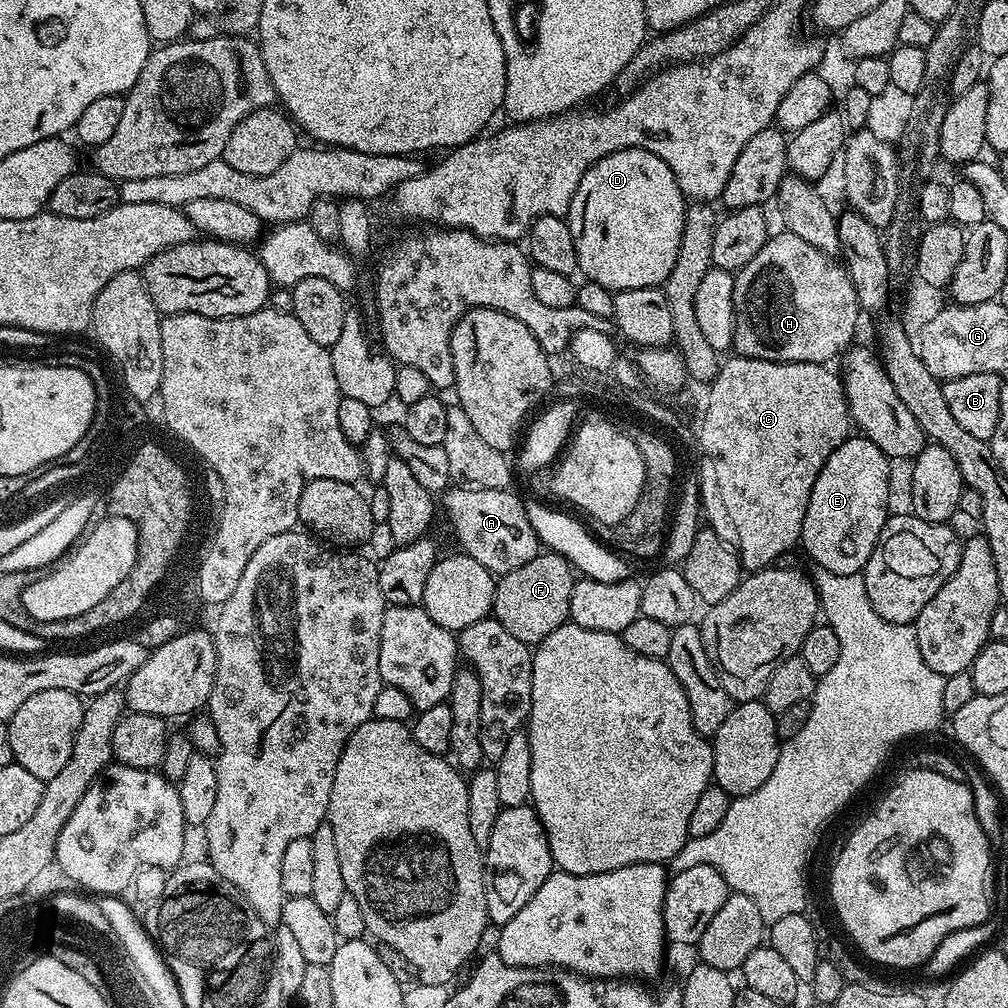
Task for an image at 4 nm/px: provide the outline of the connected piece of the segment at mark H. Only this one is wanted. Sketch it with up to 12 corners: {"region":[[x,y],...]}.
{"region":[[787,230],[735,273],[735,355],[828,364],[862,309]]}

